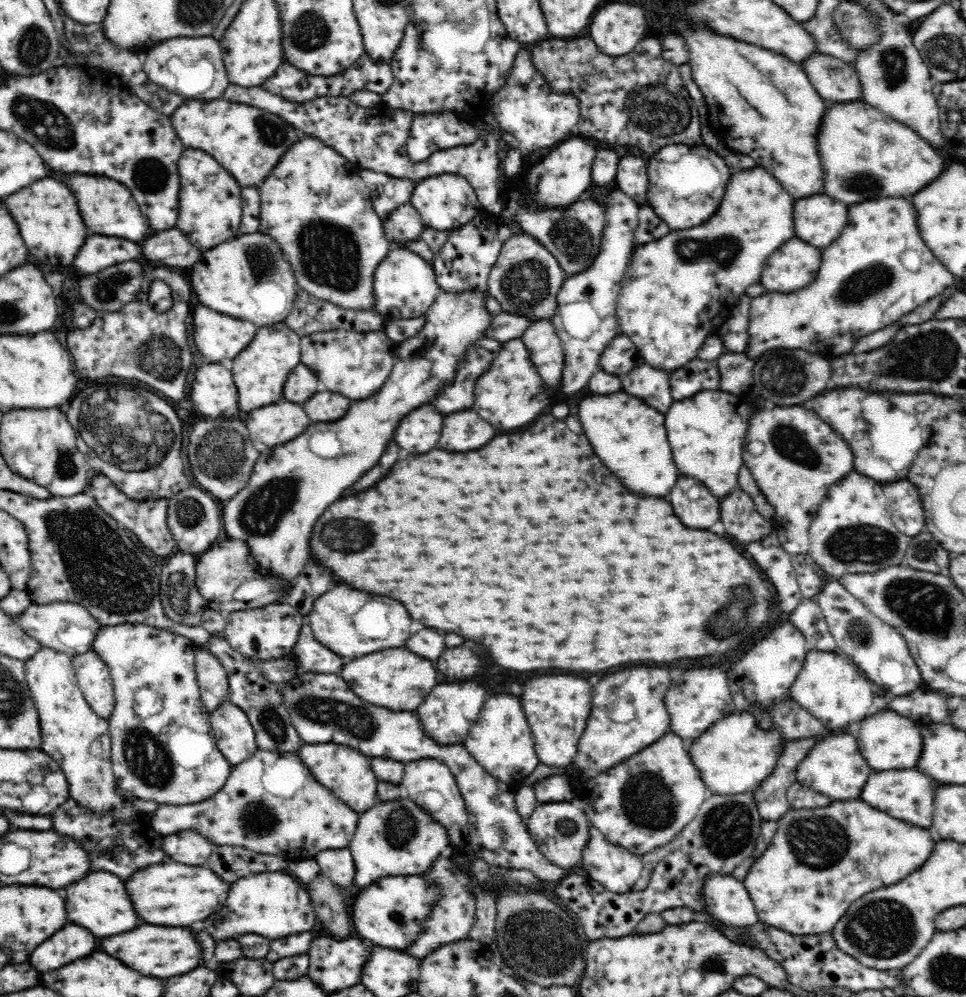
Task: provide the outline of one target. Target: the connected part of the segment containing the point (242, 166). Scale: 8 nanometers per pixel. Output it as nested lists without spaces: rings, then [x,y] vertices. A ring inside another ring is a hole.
[[[185,100],[170,115],[175,133],[184,148],[203,150],[213,156],[241,187],[257,186],[270,174],[286,149],[302,137],[302,132],[283,118],[262,108],[220,100]]]

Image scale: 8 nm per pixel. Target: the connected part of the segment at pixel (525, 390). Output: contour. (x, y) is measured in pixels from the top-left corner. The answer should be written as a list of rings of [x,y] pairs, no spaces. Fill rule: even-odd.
[[[512,339],[501,344],[500,352],[492,361],[492,366],[482,374],[482,378],[478,378],[474,390],[474,410],[496,428],[522,428],[528,426],[524,422],[532,422],[544,412],[550,396],[544,388],[546,386],[542,384],[542,378],[530,359],[524,341]]]

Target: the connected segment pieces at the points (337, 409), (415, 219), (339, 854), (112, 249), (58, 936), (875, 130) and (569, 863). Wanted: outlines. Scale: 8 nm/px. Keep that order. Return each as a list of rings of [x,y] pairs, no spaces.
[[[318,392],[304,404],[304,410],[312,422],[334,422],[334,420],[340,420],[348,412],[350,404],[352,400],[340,394]]]
[[[412,203],[402,204],[386,218],[384,231],[393,248],[405,248],[406,243],[421,239],[422,231],[427,227],[418,210]]]
[[[349,847],[323,850],[314,859],[329,882],[340,888],[354,888],[355,864]]]
[[[90,236],[80,248],[74,268],[82,274],[94,274],[116,264],[140,260],[143,257],[141,245],[132,240],[112,238],[112,236]]]
[[[66,924],[50,940],[40,944],[32,952],[30,964],[40,972],[48,972],[54,968],[62,968],[78,958],[84,958],[94,950],[96,936],[92,932],[86,932],[86,928],[76,924]]]
[[[864,100],[845,103],[826,102],[824,116],[817,132],[817,147],[821,165],[824,166],[823,194],[847,205],[866,200],[910,196],[936,180],[946,168],[944,156],[929,142],[920,138],[909,126],[891,118]]]
[[[572,802],[540,803],[526,821],[528,833],[534,837],[536,847],[552,864],[568,869],[581,866],[583,848],[590,840],[591,825],[579,806]]]

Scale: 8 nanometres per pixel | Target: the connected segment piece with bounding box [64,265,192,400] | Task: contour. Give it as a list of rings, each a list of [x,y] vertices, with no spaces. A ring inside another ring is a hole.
[[[154,265],[149,266],[142,275],[142,288],[129,304],[126,304],[116,312],[98,312],[97,318],[86,328],[78,328],[68,334],[64,341],[67,350],[74,359],[75,370],[84,378],[104,378],[104,376],[118,376],[118,378],[128,378],[128,380],[138,380],[146,382],[146,388],[156,390],[164,394],[170,400],[182,400],[186,394],[186,378],[192,368],[192,352],[187,345],[187,334],[190,332],[189,317],[192,311],[192,292],[190,284],[186,284],[186,276],[174,272],[171,267]],[[153,280],[162,280],[170,286],[173,291],[173,306],[163,314],[156,312],[148,303],[148,292]]]

